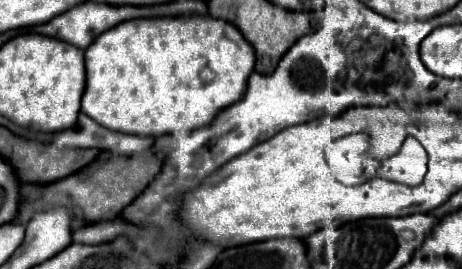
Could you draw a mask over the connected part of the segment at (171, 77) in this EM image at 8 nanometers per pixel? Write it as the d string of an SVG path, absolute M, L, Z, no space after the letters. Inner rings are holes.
M180 16L180 18L152 18L152 20L128 20L124 24L118 24L116 28L104 32L88 52L84 52L86 60L86 90L82 96L82 112L90 116L96 124L122 134L134 134L134 136L164 136L172 134L176 130L196 130L206 124L210 124L220 110L226 110L228 106L236 104L248 88L248 78L254 72L254 48L232 28L232 24L224 24L222 20L212 20L210 16Z

